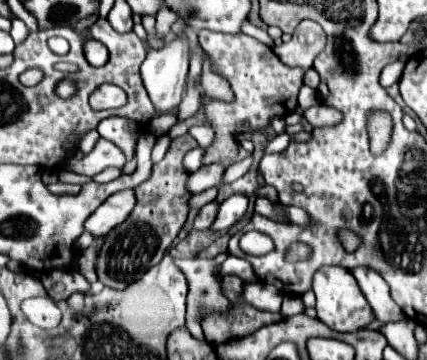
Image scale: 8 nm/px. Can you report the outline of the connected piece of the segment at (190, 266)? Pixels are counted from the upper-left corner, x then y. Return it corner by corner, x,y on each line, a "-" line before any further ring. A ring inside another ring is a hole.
217,254
211,260
195,258
195,260
175,260
181,266
183,274
189,282
189,296
187,296
187,330
199,342
205,342
201,330
201,318
208,312
223,311
229,301
221,296
221,278
219,278
219,264
227,258
227,254

